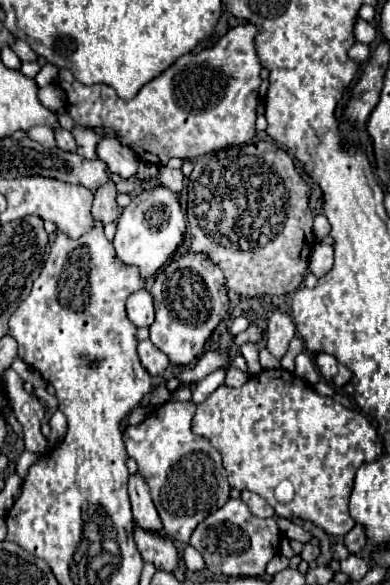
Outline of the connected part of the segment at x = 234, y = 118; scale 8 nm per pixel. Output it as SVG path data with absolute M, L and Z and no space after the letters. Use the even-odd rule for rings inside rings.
M241 24L233 30L229 30L213 48L205 48L201 52L189 52L189 56L181 56L173 66L169 66L163 74L147 82L133 100L121 100L113 88L105 84L93 84L85 86L73 78L73 74L67 68L59 70L59 86L67 94L67 112L73 118L73 138L77 142L77 154L85 156L89 160L99 158L97 156L97 144L105 138L105 134L93 132L97 128L111 128L115 130L115 138L140 154L142 161L151 164L165 164L169 158L181 158L181 160L193 160L197 156L217 152L221 148L241 146L255 138L255 108L257 108L257 88L261 84L259 72L261 64L255 54L253 38L257 34L257 28L251 24Z

